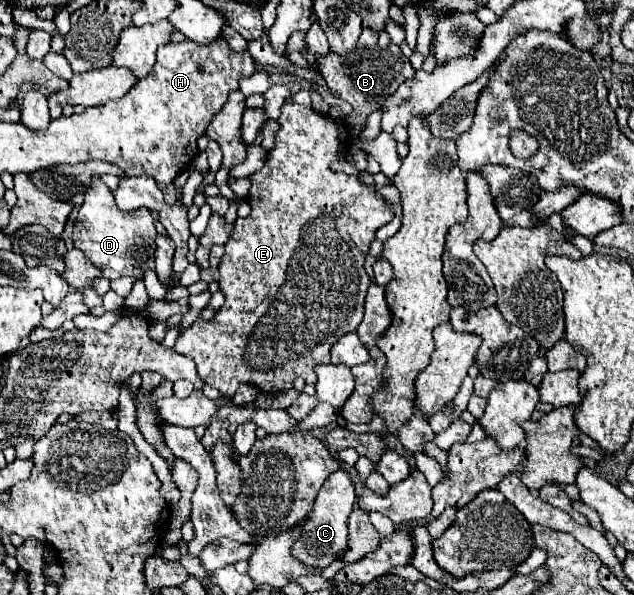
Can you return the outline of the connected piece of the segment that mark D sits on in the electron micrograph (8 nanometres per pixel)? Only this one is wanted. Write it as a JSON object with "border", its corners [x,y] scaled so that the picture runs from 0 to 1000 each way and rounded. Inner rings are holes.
{"border":[[[147,299],[140,323],[128,343],[125,363],[115,380],[118,417],[134,424],[134,430],[162,457],[169,471],[191,464],[207,464],[222,471],[232,454],[241,454],[241,400],[248,397],[244,370],[235,350],[219,350],[210,356],[191,356],[181,346],[178,326],[156,303]]]}

